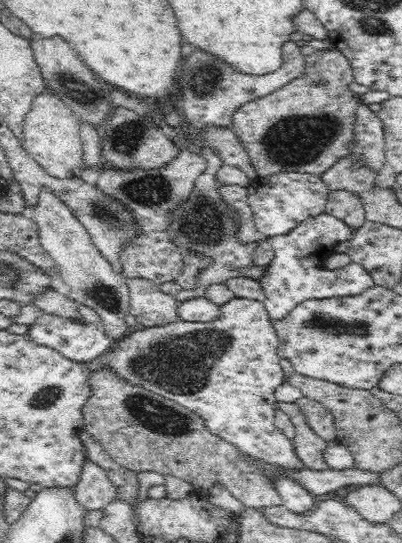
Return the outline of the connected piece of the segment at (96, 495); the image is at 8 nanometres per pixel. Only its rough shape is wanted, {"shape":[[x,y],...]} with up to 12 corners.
{"shape":[[89,459],[82,464],[74,500],[88,511],[117,498],[106,471]]}

